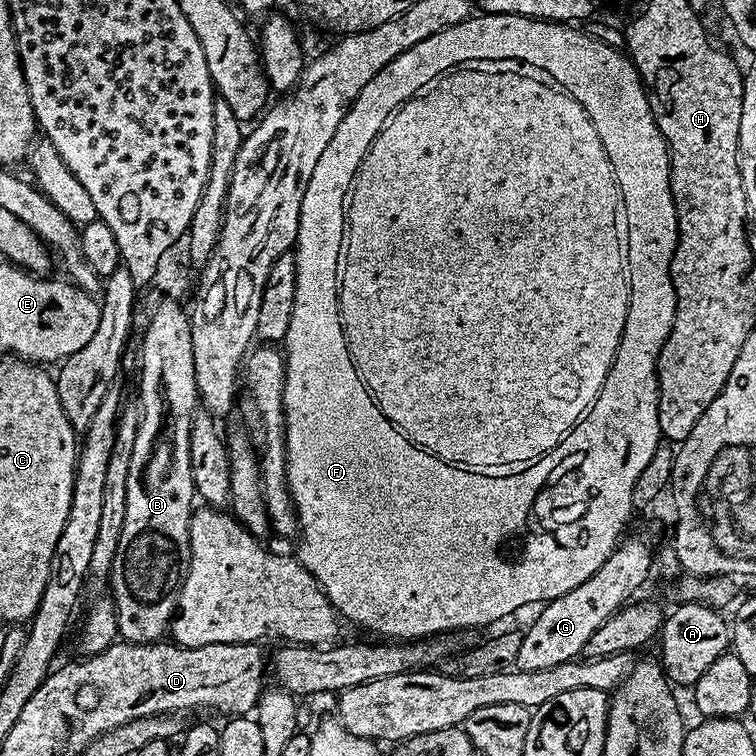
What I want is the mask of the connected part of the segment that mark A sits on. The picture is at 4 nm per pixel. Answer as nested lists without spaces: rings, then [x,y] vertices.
[[[681,603],[680,608],[669,611],[660,630],[658,659],[664,665],[664,675],[673,685],[691,686],[706,674],[714,660],[723,656],[730,648],[730,624],[723,611],[710,608],[707,604]]]

